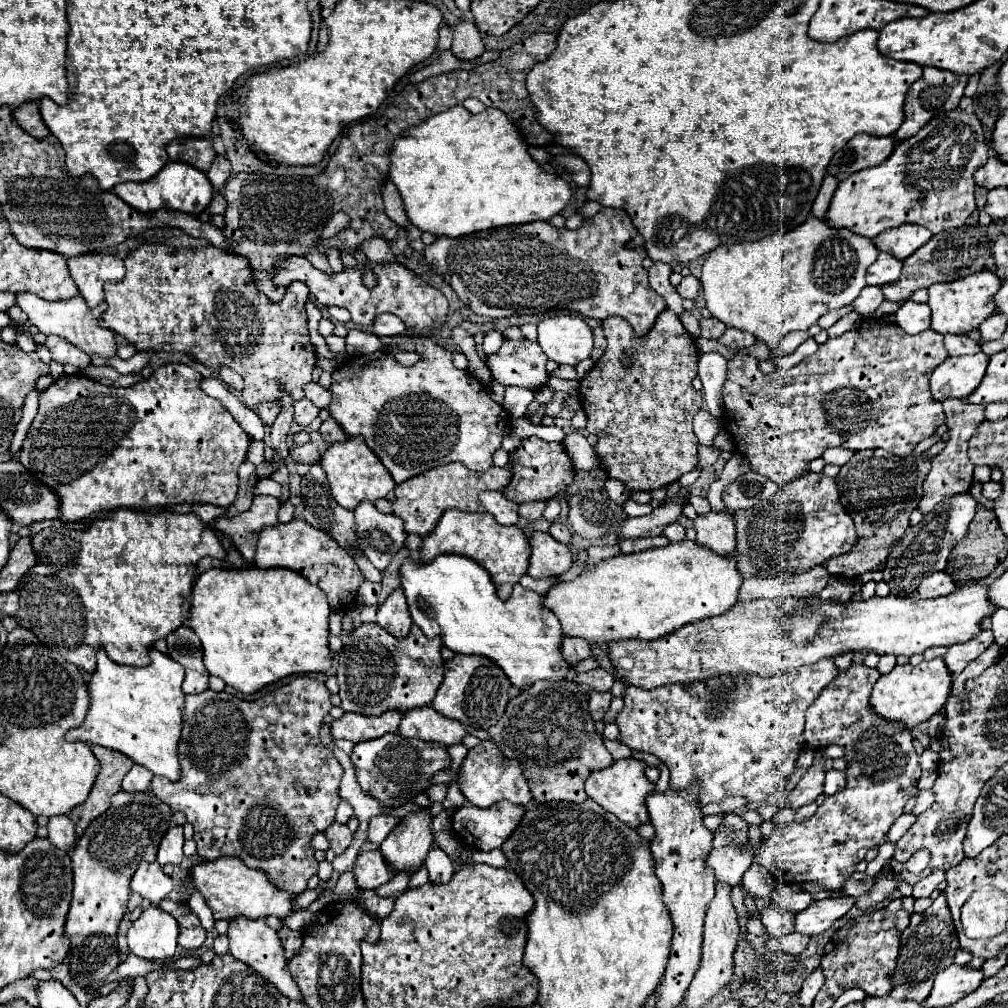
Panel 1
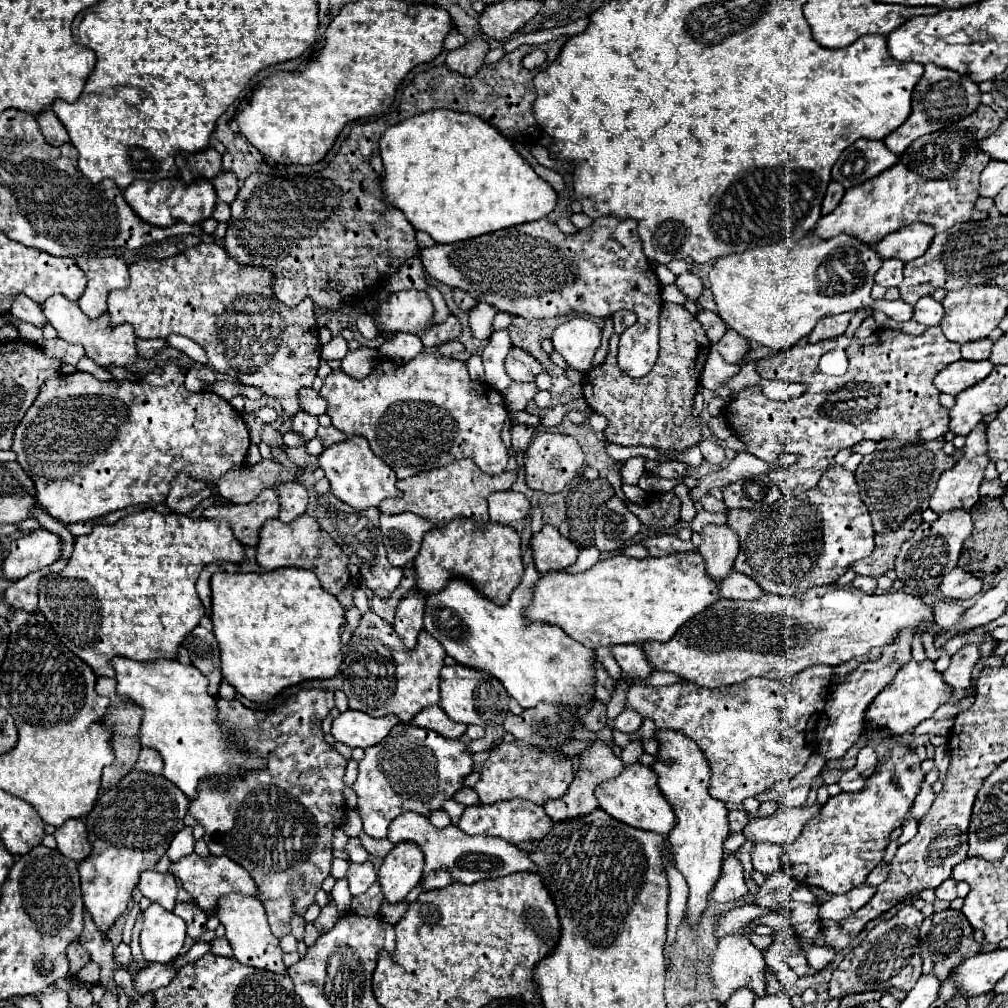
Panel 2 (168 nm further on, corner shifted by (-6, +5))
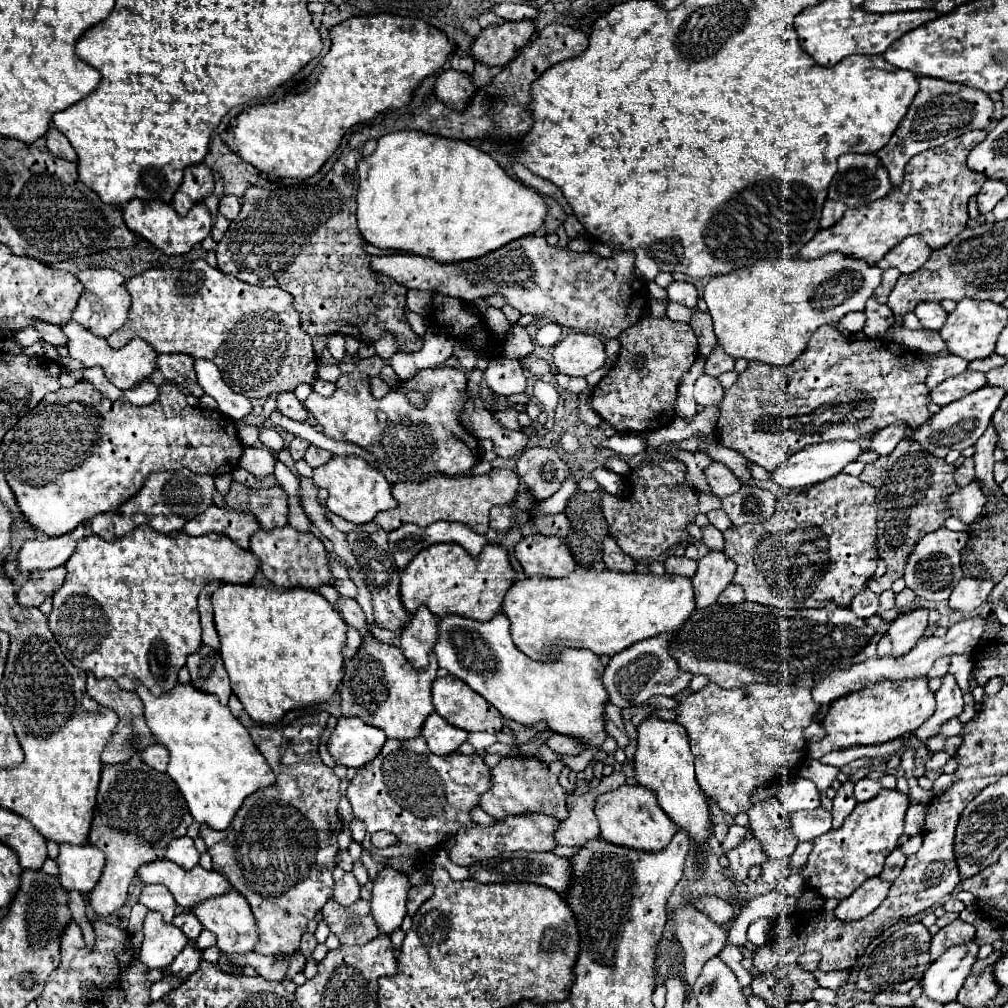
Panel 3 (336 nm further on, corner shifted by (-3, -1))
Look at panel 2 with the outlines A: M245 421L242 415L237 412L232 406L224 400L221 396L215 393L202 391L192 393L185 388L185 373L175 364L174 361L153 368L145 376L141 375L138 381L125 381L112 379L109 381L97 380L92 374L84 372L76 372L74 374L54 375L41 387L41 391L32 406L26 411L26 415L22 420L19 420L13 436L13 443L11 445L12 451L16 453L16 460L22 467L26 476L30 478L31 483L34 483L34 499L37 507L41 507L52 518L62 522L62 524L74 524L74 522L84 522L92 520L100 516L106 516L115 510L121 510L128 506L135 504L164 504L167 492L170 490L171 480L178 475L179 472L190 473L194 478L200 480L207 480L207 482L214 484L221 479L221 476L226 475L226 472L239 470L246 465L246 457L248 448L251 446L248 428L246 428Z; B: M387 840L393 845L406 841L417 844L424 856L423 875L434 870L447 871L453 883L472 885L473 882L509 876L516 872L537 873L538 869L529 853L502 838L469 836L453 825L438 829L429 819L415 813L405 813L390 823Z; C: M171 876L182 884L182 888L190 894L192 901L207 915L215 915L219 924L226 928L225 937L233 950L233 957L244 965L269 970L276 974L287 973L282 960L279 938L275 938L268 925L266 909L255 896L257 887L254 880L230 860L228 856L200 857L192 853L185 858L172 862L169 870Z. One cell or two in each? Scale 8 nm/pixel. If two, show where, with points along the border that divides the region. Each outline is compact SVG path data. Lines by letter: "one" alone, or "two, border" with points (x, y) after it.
A: one
B: one
C: two, border (254, 896), (236, 892), (225, 893), (217, 901), (214, 908), (215, 914)

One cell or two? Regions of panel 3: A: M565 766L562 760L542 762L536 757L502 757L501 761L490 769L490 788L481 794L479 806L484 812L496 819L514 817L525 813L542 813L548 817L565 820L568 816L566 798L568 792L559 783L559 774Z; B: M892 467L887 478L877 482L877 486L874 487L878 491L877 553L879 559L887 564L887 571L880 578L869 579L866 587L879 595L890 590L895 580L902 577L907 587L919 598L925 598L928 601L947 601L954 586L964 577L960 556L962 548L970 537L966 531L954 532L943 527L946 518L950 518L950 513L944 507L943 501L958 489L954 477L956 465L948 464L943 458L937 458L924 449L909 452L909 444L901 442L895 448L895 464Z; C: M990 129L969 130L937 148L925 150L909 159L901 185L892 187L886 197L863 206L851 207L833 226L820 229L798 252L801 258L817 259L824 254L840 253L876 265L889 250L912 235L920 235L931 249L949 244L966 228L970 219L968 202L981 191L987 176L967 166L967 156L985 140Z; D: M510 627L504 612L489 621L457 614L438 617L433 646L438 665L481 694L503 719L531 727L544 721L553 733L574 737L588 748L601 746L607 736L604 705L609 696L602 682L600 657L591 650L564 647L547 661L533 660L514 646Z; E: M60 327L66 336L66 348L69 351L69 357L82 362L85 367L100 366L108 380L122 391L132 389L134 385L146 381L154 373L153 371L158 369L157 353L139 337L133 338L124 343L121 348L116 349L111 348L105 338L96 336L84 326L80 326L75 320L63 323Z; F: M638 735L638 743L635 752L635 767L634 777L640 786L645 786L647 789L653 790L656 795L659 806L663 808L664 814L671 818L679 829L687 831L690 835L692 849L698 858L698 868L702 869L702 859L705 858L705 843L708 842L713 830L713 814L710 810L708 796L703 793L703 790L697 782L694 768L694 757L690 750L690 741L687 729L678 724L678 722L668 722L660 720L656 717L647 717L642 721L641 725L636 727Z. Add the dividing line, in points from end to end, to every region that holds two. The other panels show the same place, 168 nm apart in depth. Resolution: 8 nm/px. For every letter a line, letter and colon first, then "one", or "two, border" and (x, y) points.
A: one
B: two, border (942, 527), (926, 533), (914, 545), (906, 557), (902, 577)
C: one
D: one
E: one
F: one

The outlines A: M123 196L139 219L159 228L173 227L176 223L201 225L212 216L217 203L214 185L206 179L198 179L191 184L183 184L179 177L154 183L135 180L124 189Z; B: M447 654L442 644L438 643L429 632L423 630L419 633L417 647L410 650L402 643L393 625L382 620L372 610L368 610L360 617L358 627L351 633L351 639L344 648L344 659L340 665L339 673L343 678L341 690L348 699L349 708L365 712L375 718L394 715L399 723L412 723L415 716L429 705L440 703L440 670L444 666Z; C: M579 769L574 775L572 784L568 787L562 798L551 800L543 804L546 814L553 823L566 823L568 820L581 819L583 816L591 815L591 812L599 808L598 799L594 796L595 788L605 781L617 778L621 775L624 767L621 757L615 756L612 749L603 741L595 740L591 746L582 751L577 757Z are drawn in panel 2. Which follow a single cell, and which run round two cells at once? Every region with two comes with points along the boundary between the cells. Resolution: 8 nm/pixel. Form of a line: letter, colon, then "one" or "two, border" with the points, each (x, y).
A: one
B: one
C: one

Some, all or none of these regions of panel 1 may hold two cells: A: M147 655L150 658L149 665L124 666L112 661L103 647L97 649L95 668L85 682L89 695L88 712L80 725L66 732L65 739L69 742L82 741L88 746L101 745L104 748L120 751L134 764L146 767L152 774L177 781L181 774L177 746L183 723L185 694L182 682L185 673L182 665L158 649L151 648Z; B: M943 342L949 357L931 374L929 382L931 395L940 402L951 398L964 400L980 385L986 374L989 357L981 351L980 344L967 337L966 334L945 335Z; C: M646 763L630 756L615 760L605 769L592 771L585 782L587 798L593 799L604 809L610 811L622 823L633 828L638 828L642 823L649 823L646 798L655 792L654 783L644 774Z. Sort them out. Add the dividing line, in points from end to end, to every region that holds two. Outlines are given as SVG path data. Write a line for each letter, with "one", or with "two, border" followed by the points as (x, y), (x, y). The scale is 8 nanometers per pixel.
A: one
B: two, border (980, 349), (974, 354), (949, 356)
C: one

